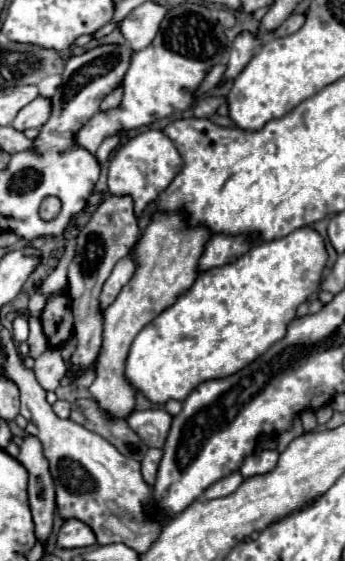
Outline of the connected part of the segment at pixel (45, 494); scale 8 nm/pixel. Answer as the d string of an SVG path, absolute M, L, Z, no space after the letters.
M27 435L21 443L21 453L17 461L29 473L29 505L35 523L35 537L39 543L47 545L53 533L53 515L55 515L55 485L49 473L49 463L45 461L41 441Z

